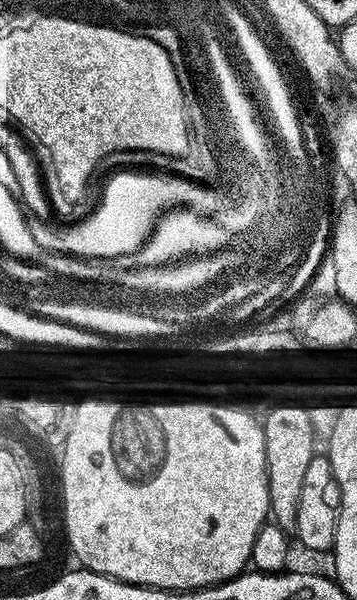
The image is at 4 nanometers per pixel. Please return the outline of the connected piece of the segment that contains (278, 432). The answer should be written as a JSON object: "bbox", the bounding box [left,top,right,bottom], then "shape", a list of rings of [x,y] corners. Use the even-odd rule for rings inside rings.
{"bbox":[262,404,317,532],"shape":[[[276,404],[265,418],[262,418],[264,428],[264,443],[266,444],[266,476],[268,477],[268,509],[270,518],[275,525],[289,532],[296,529],[296,513],[298,500],[302,496],[302,484],[306,477],[306,467],[310,460],[317,457],[316,426],[312,423],[312,414],[304,404]]]}

